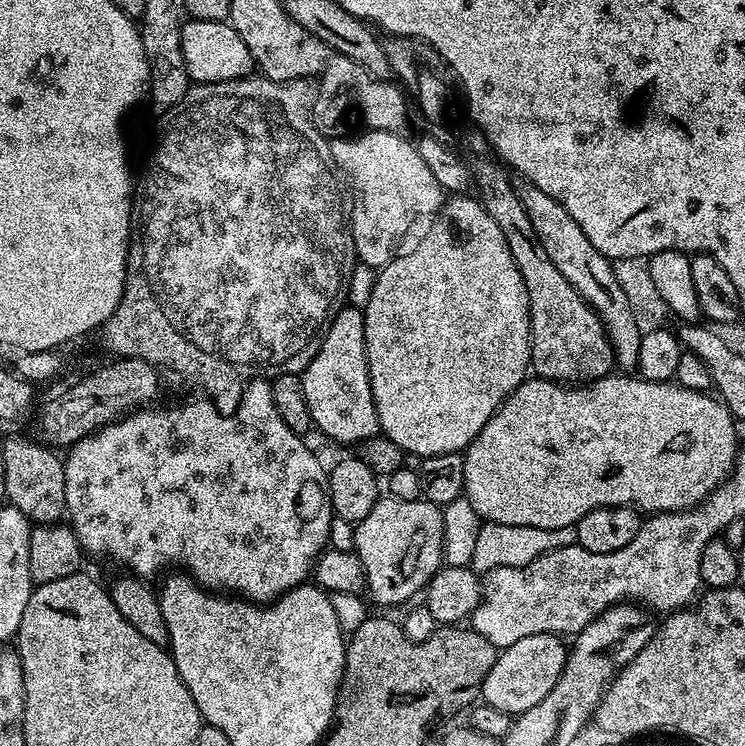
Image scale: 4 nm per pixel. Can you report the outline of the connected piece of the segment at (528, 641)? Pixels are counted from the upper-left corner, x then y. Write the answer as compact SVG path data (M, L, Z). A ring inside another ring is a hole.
M543 632L530 634L530 638L518 638L510 647L497 655L490 674L486 674L486 682L482 689L483 703L494 710L502 710L509 714L519 714L530 710L530 706L538 706L564 673L568 661L569 649L559 635Z

